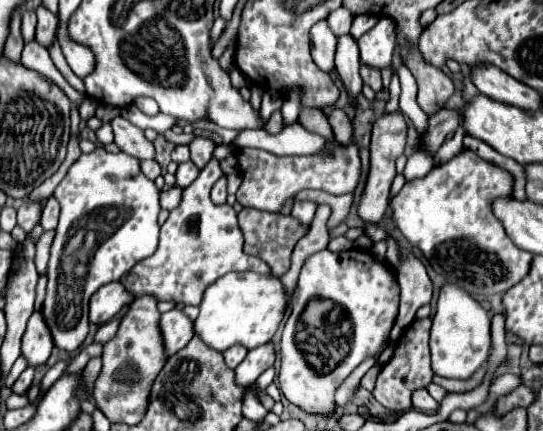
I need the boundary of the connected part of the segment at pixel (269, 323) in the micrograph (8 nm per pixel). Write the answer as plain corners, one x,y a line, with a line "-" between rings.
251,271
227,273
207,287
199,305
201,313
195,321
195,333
215,351
225,351
235,343
253,349
271,341
285,315
285,305
285,287
277,277

